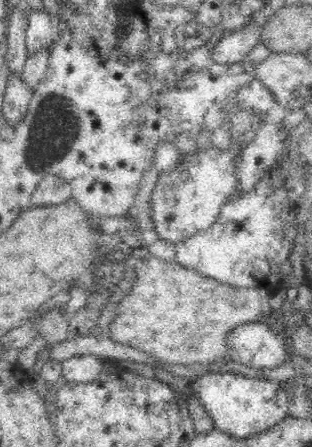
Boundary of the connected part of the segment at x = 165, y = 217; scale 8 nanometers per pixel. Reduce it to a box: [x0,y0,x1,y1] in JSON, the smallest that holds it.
[149,140,245,244]

